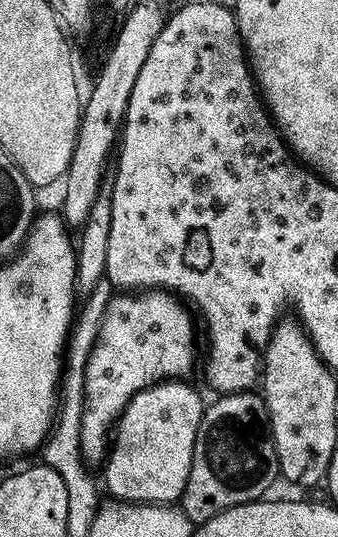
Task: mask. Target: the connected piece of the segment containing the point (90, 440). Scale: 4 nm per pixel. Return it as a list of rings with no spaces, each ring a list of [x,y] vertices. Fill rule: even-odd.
[[[127,290],[122,294],[112,295],[111,300],[107,303],[106,310],[103,311],[103,317],[99,323],[97,336],[93,342],[93,348],[89,358],[83,367],[83,413],[81,414],[81,458],[84,464],[88,466],[102,465],[109,455],[109,437],[113,432],[113,425],[118,421],[122,411],[141,391],[150,389],[160,382],[171,382],[174,376],[187,376],[191,372],[191,367],[195,364],[195,324],[191,321],[193,312],[190,307],[178,295],[172,294],[166,290]]]

